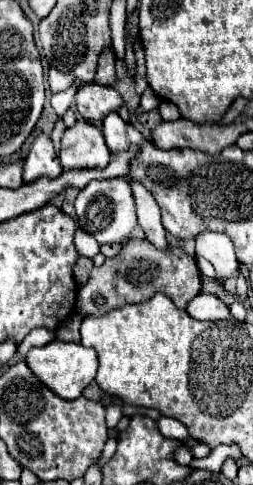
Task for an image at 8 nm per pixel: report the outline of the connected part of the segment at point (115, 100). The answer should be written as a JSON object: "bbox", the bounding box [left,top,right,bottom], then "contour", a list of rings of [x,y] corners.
{"bbox":[76,84,122,120],"contour":[[[84,84],[76,92],[76,108],[84,120],[102,120],[108,112],[116,112],[122,106],[118,90],[100,84]]]}

